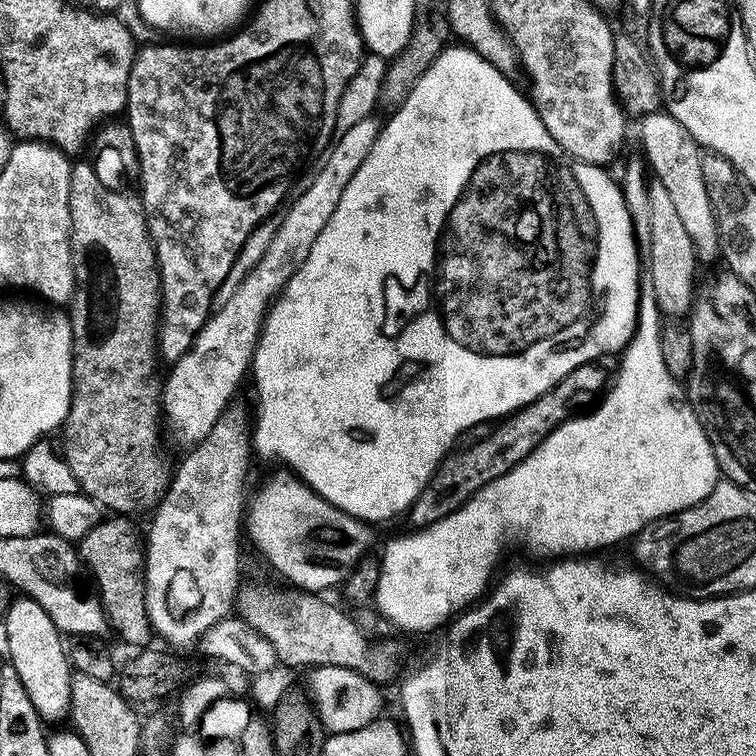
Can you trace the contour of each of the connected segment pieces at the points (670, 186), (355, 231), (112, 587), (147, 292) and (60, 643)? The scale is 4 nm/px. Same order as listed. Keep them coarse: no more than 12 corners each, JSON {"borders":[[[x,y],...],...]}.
{"borders":[[[667,112],[645,115],[643,157],[701,263],[721,255],[699,145]],[[445,47],[264,317],[355,520],[627,348],[621,185]],[[101,519],[78,541],[109,629],[150,637],[142,536]],[[72,164],[79,491],[155,509],[160,271],[139,195]],[[13,599],[7,659],[45,722],[69,715],[66,640],[38,602]]]}

